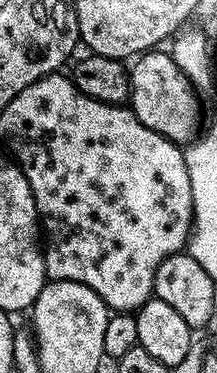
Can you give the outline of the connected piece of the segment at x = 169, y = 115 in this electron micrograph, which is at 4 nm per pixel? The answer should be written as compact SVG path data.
M163 49L144 52L132 62L129 77L131 89L129 107L134 111L132 112L134 118L176 145L186 144L196 138L200 130L199 111L195 108L197 91L174 63L174 57L170 52Z

